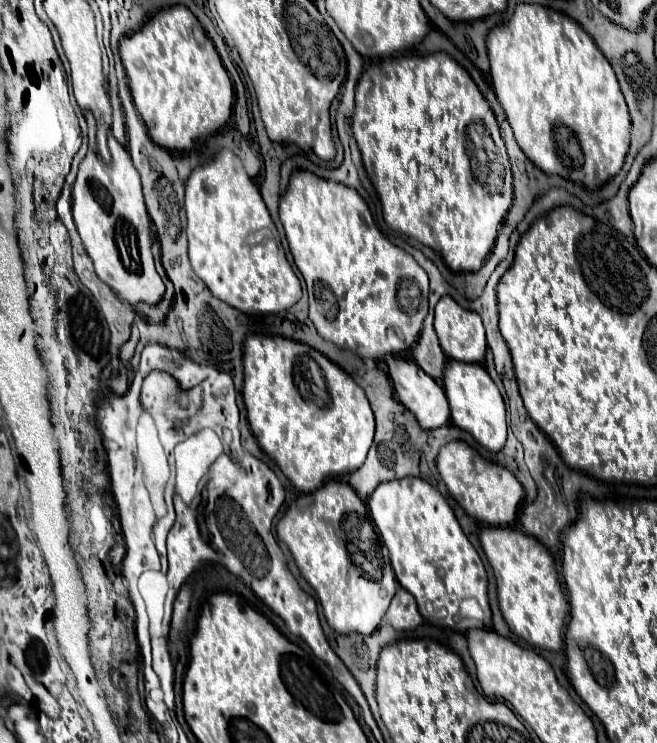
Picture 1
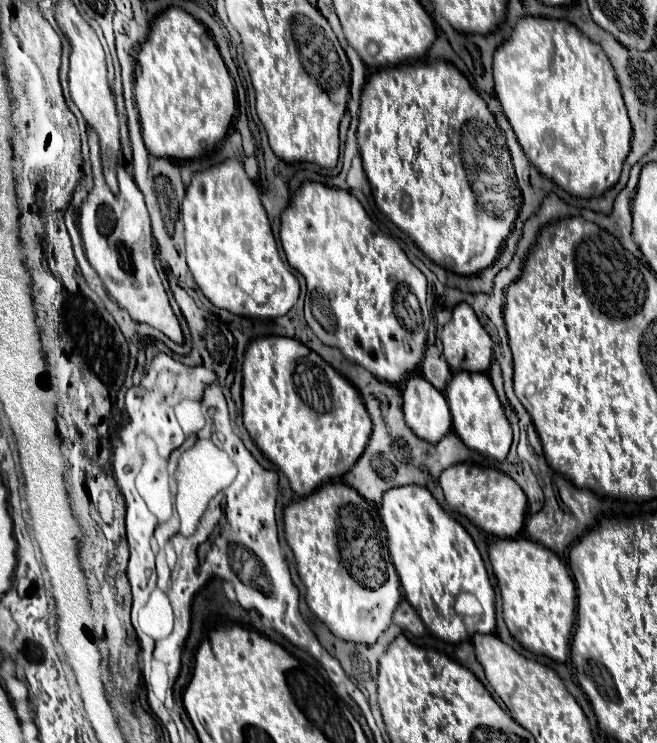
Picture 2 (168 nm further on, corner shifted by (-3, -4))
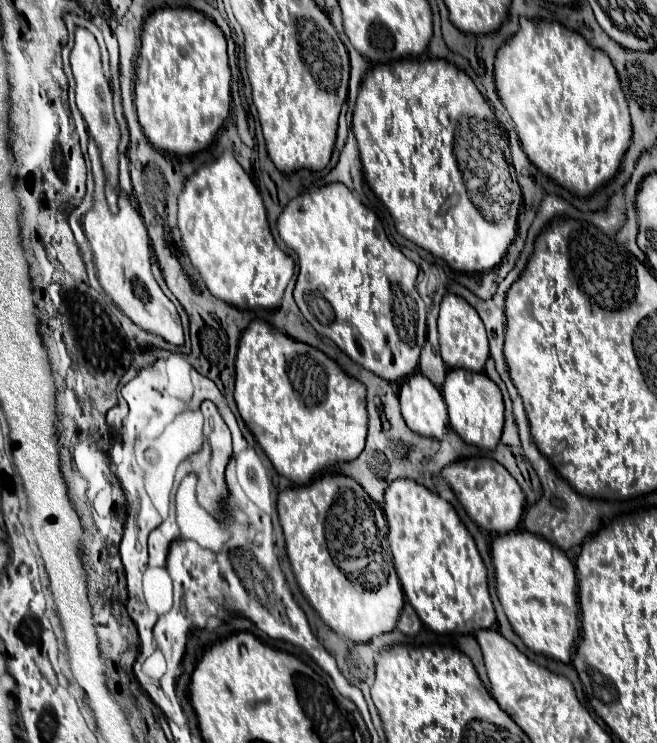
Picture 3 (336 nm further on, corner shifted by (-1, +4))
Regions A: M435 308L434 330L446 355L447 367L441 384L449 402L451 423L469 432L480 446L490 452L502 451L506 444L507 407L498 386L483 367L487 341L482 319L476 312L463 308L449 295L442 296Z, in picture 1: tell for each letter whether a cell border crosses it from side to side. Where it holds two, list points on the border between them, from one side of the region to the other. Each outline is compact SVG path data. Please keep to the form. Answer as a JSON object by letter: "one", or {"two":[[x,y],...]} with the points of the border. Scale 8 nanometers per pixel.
{"A":{"two":[[448,360],[450,358],[461,362],[481,364]]}}

